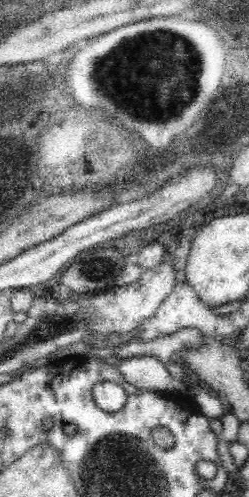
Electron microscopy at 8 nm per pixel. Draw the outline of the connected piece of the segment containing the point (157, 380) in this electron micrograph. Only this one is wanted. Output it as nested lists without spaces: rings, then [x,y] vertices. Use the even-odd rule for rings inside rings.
[[[131,356],[118,366],[118,370],[139,390],[165,393],[178,387],[165,364],[151,356]]]

